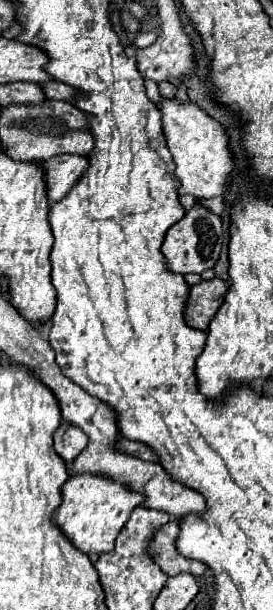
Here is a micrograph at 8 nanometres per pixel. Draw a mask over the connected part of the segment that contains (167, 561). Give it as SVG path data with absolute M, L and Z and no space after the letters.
M170 521L170 523L162 525L154 535L154 541L150 545L150 555L154 557L154 561L158 561L162 571L168 575L178 575L184 571L192 573L194 577L206 575L208 567L204 563L194 561L194 559L186 559L184 555L178 553L178 549L176 549L178 533L180 533L178 521Z

